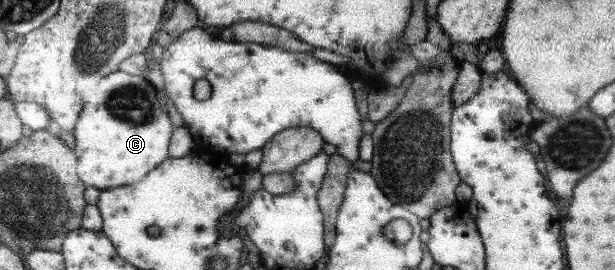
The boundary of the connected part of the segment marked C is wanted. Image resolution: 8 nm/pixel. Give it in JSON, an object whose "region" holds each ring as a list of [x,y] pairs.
{"region":[[[120,70],[100,79],[84,103],[84,110],[80,112],[80,122],[76,125],[77,154],[79,156],[80,180],[86,187],[100,190],[128,186],[138,182],[150,171],[162,164],[171,156],[171,138],[174,126],[170,122],[168,112],[162,108],[162,100],[158,92],[140,75],[126,74]]]}

